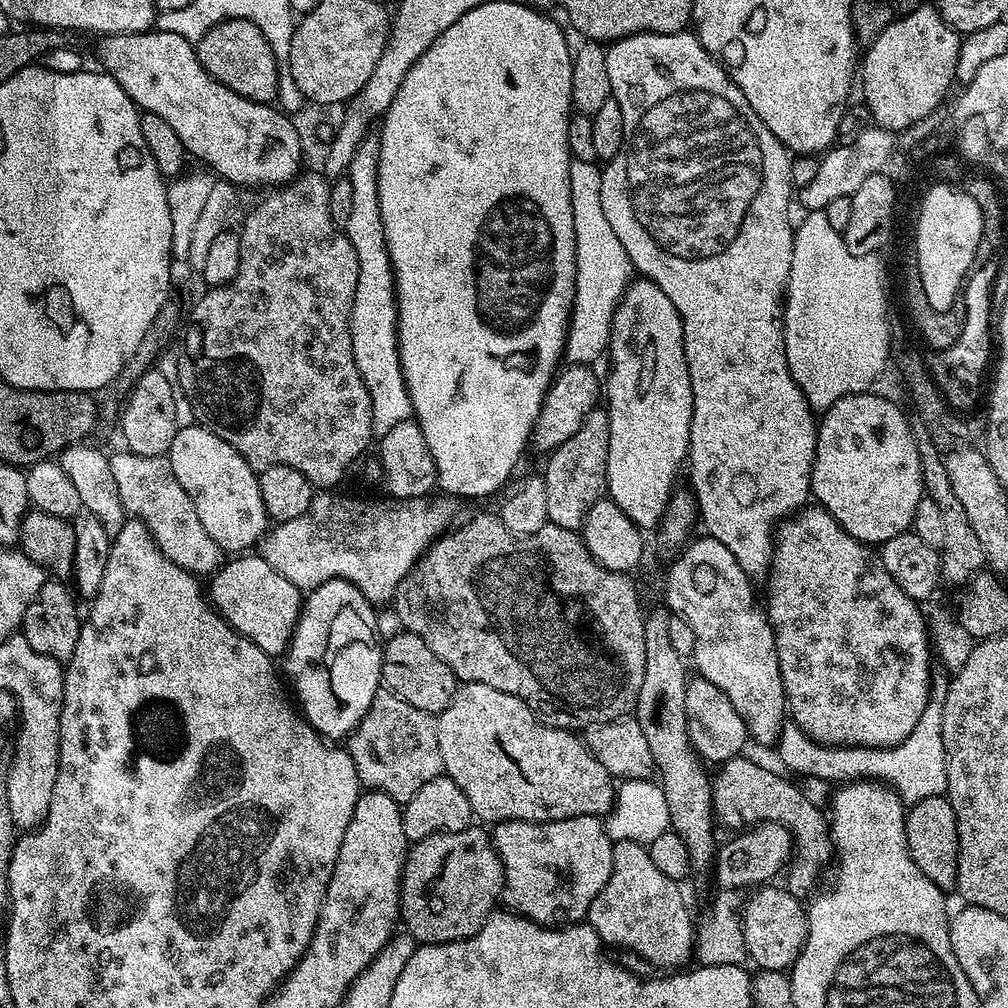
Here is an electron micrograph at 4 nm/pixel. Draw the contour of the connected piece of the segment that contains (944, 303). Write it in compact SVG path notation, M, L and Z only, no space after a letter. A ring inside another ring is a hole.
M936 188L936 192L929 194L920 219L920 268L924 288L928 288L928 300L936 308L948 308L952 292L956 292L960 276L966 277L964 268L973 264L982 239L980 212L976 212L972 200L964 200L960 192L948 192L948 188Z

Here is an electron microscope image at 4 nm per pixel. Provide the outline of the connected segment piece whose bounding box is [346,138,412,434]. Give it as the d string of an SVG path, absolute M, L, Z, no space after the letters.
M365 138L346 171L346 178L355 194L346 235L350 246L354 246L358 254L358 286L354 290L354 302L348 323L354 346L354 362L370 394L372 431L383 434L412 416L412 403L400 369L400 354L396 346L398 313L394 273L392 264L388 261L388 247L384 242L376 185L376 155L379 149L379 139Z

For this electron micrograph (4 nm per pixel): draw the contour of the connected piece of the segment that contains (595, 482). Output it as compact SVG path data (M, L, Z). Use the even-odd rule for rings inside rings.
M597 406L590 414L586 414L576 433L553 450L547 457L548 465L542 469L546 482L546 514L551 523L559 528L579 529L590 506L594 506L594 502L601 499L605 491L607 457L608 414L603 407Z

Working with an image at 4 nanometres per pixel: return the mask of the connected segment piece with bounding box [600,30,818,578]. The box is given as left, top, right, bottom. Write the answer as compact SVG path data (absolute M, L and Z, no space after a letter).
M691 31L675 32L674 34L654 34L653 32L640 32L637 36L627 36L621 40L609 43L604 48L604 66L606 68L606 78L610 80L610 90L612 91L611 99L618 102L618 110L622 110L622 146L618 150L618 154L614 154L612 160L607 161L603 165L600 174L600 198L602 204L602 214L606 214L606 222L610 222L610 230L614 230L614 234L618 238L618 242L622 242L622 250L626 250L628 255L628 263L633 269L636 268L641 277L646 280L653 280L658 286L658 290L662 292L672 303L677 315L680 316L682 330L684 331L684 357L686 358L686 366L690 380L690 390L692 391L692 417L690 418L690 438L688 439L688 455L686 457L686 472L688 468L688 480L690 491L696 497L696 511L698 513L699 523L704 524L703 530L709 537L717 539L726 546L727 550L737 559L738 566L742 568L749 578L756 576L763 577L767 573L768 566L772 562L772 546L774 543L774 529L785 518L797 513L801 508L805 507L810 500L810 489L812 487L812 463L814 462L814 450L816 449L816 425L817 417L814 410L809 407L804 395L802 394L788 370L788 363L784 358L784 333L782 331L782 297L786 292L788 283L788 270L790 268L790 258L792 257L792 233L794 231L793 221L788 221L788 203L794 200L794 189L792 187L792 179L790 178L790 166L793 157L789 154L784 145L780 144L776 138L768 130L763 122L758 118L758 114L754 114L754 110L750 110L750 106L746 102L746 98L742 94L742 90L738 90L738 86L730 79L727 72L724 71L720 61L716 60L710 53L700 45L700 40Z

